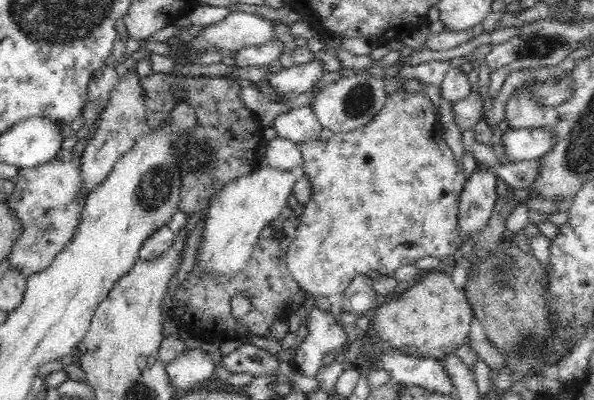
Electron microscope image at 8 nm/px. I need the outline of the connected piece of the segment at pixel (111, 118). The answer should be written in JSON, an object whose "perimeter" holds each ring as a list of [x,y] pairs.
{"perimeter":[[[135,68],[120,77],[115,89],[112,89],[110,100],[104,107],[100,117],[97,131],[88,141],[86,148],[81,153],[81,178],[84,182],[84,195],[89,195],[105,181],[108,173],[115,167],[120,157],[123,157],[140,140],[147,131],[146,103],[143,97],[141,80]]]}

